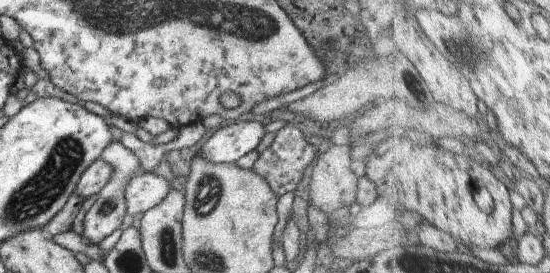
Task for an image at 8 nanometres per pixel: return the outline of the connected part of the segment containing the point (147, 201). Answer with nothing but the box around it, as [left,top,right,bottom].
[123,173,171,215]

